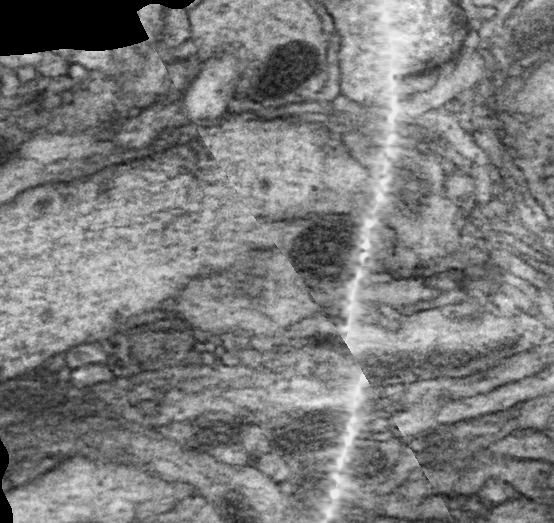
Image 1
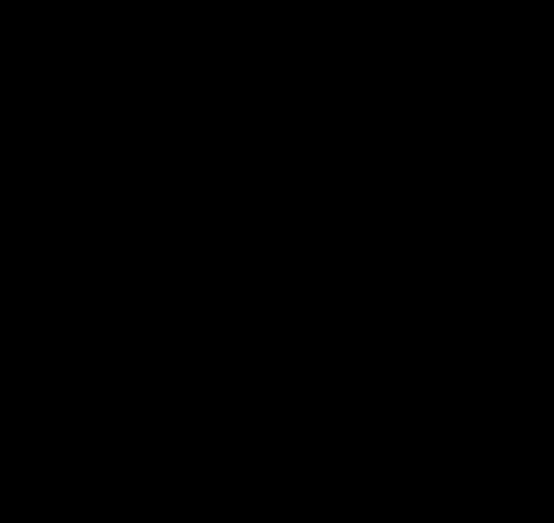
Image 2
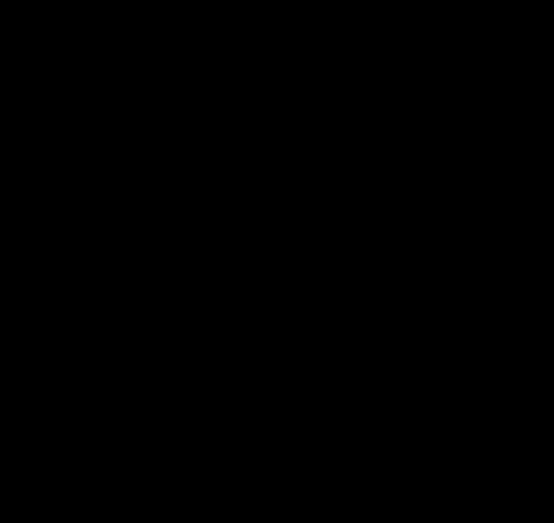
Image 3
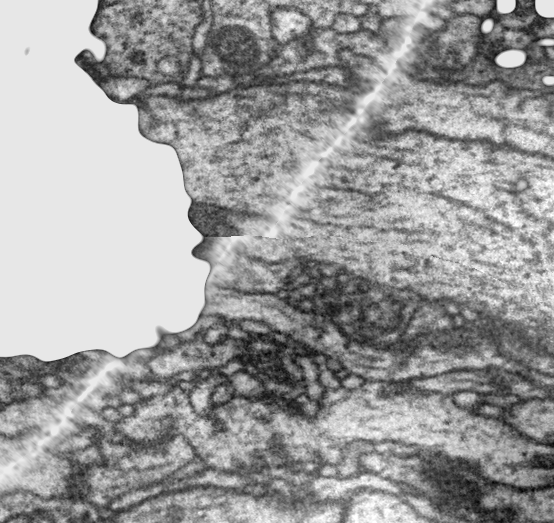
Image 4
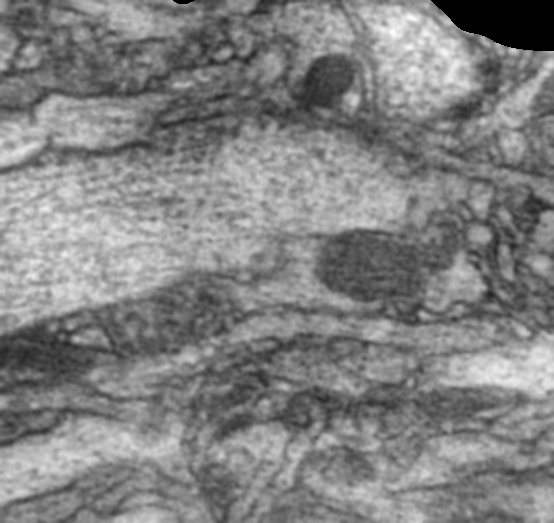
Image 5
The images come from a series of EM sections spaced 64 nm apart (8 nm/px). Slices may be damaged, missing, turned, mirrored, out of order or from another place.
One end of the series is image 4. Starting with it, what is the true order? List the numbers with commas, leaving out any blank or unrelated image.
4, 5, 1

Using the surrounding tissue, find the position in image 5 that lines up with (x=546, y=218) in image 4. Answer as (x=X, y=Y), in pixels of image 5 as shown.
(x=4, y=230)

